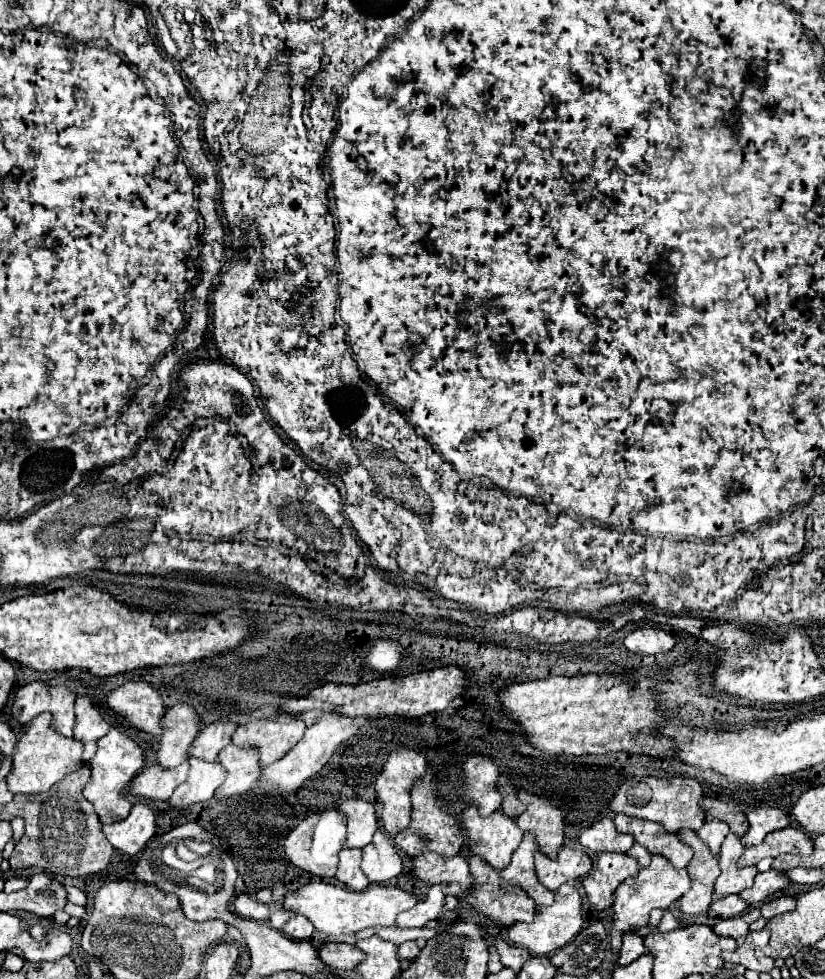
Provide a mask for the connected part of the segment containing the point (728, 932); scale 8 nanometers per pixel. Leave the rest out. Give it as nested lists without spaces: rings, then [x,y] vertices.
[[[753,908],[753,910],[737,916],[737,918],[721,920],[719,924],[713,926],[713,930],[715,930],[719,936],[731,936],[731,938],[735,938],[737,944],[743,944],[747,932],[749,932],[749,924],[751,924],[753,920],[757,920],[757,918],[759,918],[759,910]]]

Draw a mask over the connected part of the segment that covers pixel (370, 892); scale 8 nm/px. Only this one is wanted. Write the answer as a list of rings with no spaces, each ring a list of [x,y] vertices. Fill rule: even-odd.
[[[311,882],[299,888],[297,892],[287,894],[283,904],[285,908],[307,916],[313,922],[315,930],[325,932],[327,936],[341,936],[349,932],[361,932],[373,926],[395,926],[397,916],[405,910],[411,910],[417,904],[417,896],[401,888],[381,886],[381,884],[377,886],[371,884],[367,890],[353,892],[329,882]]]

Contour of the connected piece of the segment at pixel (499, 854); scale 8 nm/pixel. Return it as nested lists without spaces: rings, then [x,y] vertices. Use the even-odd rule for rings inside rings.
[[[473,804],[463,810],[463,826],[469,834],[469,850],[483,856],[499,870],[509,864],[511,854],[517,850],[523,838],[515,818],[505,816],[501,810],[493,812],[491,816],[481,816]]]

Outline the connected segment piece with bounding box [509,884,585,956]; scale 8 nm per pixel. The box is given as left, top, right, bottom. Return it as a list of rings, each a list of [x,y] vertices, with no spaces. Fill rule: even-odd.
[[[563,884],[555,892],[555,902],[545,908],[537,908],[535,920],[531,924],[513,924],[509,928],[509,940],[517,946],[527,948],[531,954],[539,956],[551,956],[557,948],[565,946],[571,938],[577,936],[577,932],[583,928],[585,916],[583,916],[583,900],[573,884]]]

